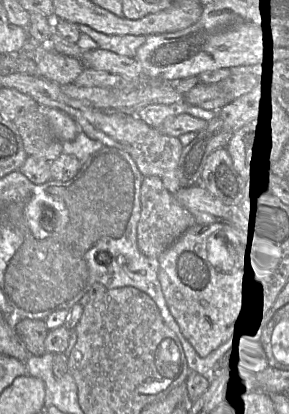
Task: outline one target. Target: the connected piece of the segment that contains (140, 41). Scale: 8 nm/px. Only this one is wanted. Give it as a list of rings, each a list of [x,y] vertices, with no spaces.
[[[78,24],[78,29],[80,33],[94,40],[98,44],[98,48],[133,58],[138,48],[145,43],[147,37],[138,35],[106,35],[83,24]]]

